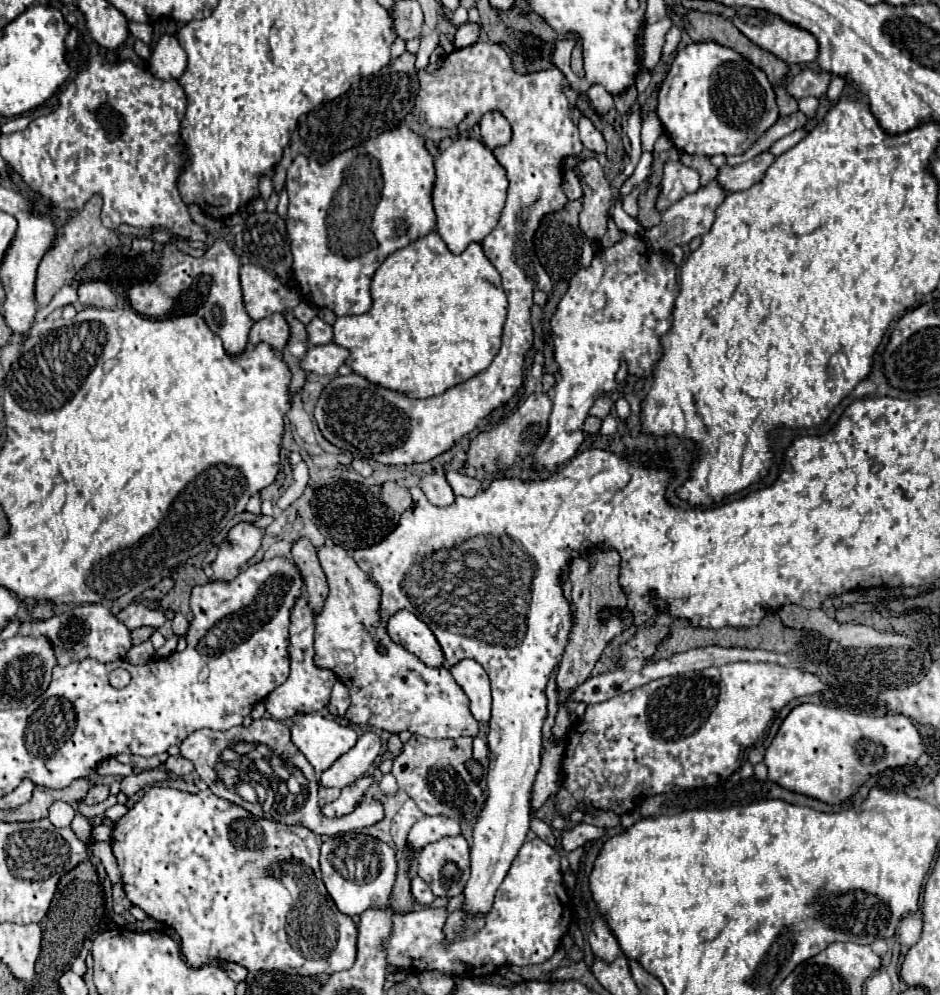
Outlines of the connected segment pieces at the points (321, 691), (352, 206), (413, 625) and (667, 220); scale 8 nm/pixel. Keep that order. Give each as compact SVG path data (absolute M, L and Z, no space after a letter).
M302 597L294 603L294 609L290 611L290 639L288 639L288 657L290 657L290 675L286 683L276 687L266 699L266 711L274 719L290 719L298 713L316 713L322 711L332 693L332 685L336 681L334 673L330 669L322 669L314 663L314 615L310 613L310 607Z
M398 121L398 125L396 125L394 129L390 129L390 131L382 133L382 135L378 135L378 137L370 139L370 141L364 141L362 145L358 145L358 147L354 147L354 149L346 149L346 151L338 153L338 157L332 157L332 159L330 159L330 161L326 161L326 163L318 163L318 161L314 161L314 159L308 159L306 155L298 155L298 157L292 161L292 165L290 165L290 169L288 169L288 177L286 177L286 189L288 189L288 195L290 195L288 213L286 213L286 229L288 229L288 235L290 235L290 239L292 239L294 277L296 277L296 283L298 283L298 287L300 287L300 297L302 297L304 301L308 301L308 303L316 305L316 307L326 307L326 309L332 309L332 311L334 311L338 317L342 317L342 315L362 315L362 313L366 313L366 311L372 307L372 297L370 297L370 281L372 281L372 277L374 277L376 269L382 265L382 261L384 261L384 259L386 259L390 253L394 253L394 251L398 251L398 249L402 249L402 247L406 247L406 245L410 245L410 243L414 243L414 241L418 241L420 237L424 237L424 235L428 235L430 231L434 231L434 227L436 227L436 213L434 213L434 207L432 207L432 185L434 185L434 179L436 179L436 175L434 175L434 157L428 153L428 149L426 149L426 145L424 145L422 137L420 137L420 135L416 135L416 133L414 133L414 131L408 127L408 123L406 123L406 121Z
M398 611L388 621L388 635L394 643L402 645L410 653L414 653L428 667L442 667L444 657L442 649L426 623L422 623L410 611Z
M712 181L706 187L700 187L696 193L692 193L690 197L682 197L682 201L674 203L670 209L666 209L666 213L662 213L662 221L658 225L654 225L646 237L650 241L650 245L656 251L670 251L676 245L686 245L690 243L694 237L698 235L706 235L714 223L716 217L716 209L718 205L724 201L726 193L722 191L722 187Z

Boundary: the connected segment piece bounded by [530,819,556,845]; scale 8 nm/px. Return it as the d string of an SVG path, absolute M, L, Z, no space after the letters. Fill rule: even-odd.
M532 819L530 829L532 829L532 831L534 831L542 841L546 841L548 845L556 845L556 837L554 837L552 829L550 829L544 821L540 821L540 819Z

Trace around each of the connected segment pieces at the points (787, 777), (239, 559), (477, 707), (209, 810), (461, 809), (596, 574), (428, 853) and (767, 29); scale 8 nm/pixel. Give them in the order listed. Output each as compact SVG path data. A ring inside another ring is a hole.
M802 703L794 707L780 725L774 741L764 753L764 763L768 767L768 779L780 787L828 805L840 805L854 795L852 789L858 787L858 779L884 769L914 765L922 753L924 745L920 733L904 715L888 713L884 717L872 717L826 705Z
M248 521L236 523L228 531L228 537L218 547L218 557L212 563L214 579L220 579L220 581L234 579L240 573L242 565L256 555L256 551L260 549L260 543L262 543L260 527Z
M464 659L458 665L450 667L450 673L468 695L470 711L474 719L478 723L488 723L490 709L492 709L492 695L490 695L490 683L488 683L486 671L476 661Z
M150 787L142 799L114 825L112 831L112 851L114 857L118 861L118 869L122 871L122 883L124 883L124 891L126 897L132 901L132 905L138 905L140 909L144 909L148 913L148 917L166 923L168 927L172 927L178 935L180 935L180 953L184 955L186 963L196 967L202 967L210 961L222 959L222 961L232 961L238 963L242 967L246 967L248 971L288 971L288 965L292 969L296 969L298 975L332 975L336 971L342 969L350 969L356 961L356 939L358 939L358 925L352 921L352 917L344 915L338 911L338 907L334 905L332 897L328 895L326 887L320 883L322 881L322 873L320 873L320 841L318 835L314 835L310 829L306 827L294 827L294 825L282 825L276 821L268 821L268 819L260 819L254 817L252 813L248 813L246 809L224 801L220 797L216 797L214 793L210 793L210 789L204 789L196 795L192 793L184 793L178 789L170 789L170 787ZM272 913L284 913L286 923L272 923Z
M412 735L402 753L394 759L392 775L398 787L410 795L424 815L446 815L460 823L476 823L482 805L486 805L486 793L470 777L464 761L472 757L472 737L458 739L428 739Z
M614 549L596 551L596 553L574 559L572 565L570 565L568 579L570 579L570 585L572 585L570 599L576 605L576 621L574 621L574 629L570 633L570 643L564 651L562 663L560 663L558 673L556 673L558 715L556 715L556 723L552 727L554 737L566 735L570 725L572 725L572 717L570 717L568 707L566 707L570 691L576 689L582 681L586 681L590 677L590 671L592 671L594 663L598 661L598 657L602 655L608 641L612 641L612 637L616 637L616 635L620 635L620 633L624 633L632 627L632 615L626 609L626 595L622 593L622 589L618 585L618 553ZM602 607L620 609L620 613L606 619L606 621L598 621L598 611Z
M462 835L444 837L436 843L426 845L420 851L416 863L418 863L418 875L430 885L432 893L436 897L448 897L450 899L450 897L456 897L464 891L464 885L470 877L470 847Z
M740 7L736 9L736 15L732 17L732 23L750 39L754 41L758 47L774 53L778 59L786 61L786 63L812 63L816 61L818 57L818 41L816 37L794 25L794 23L788 23L784 21L780 15L774 15L774 13L768 13L764 9L750 9L750 7Z

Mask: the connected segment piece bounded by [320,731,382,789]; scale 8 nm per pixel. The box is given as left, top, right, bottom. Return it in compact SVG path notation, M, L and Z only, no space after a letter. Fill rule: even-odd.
M364 733L348 753L344 753L330 769L320 775L320 785L338 789L348 787L372 767L374 759L380 753L380 747L382 743L376 733Z

